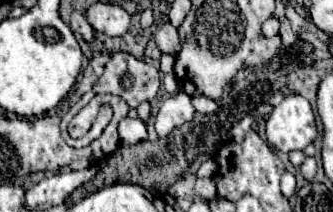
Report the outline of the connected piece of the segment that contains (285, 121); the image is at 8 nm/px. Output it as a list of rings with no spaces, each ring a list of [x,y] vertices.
[[[299,94],[285,96],[265,120],[265,132],[269,144],[281,152],[303,150],[317,136],[311,104]]]

